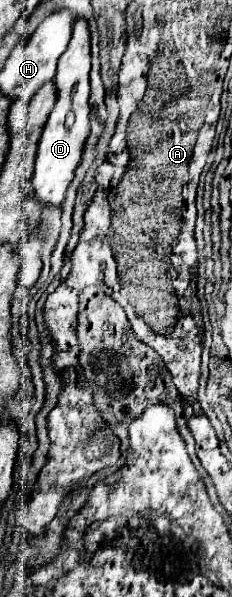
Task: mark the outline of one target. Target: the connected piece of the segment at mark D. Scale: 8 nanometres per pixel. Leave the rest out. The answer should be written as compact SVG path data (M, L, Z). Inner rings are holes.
M78 20L72 28L72 38L66 48L66 52L58 60L58 72L54 76L56 86L56 104L46 120L46 126L42 130L40 142L38 142L38 154L36 154L36 168L32 178L34 196L42 206L56 206L60 208L64 202L66 188L74 176L76 166L82 160L82 146L84 138L88 136L88 116L90 116L90 32L84 20Z

